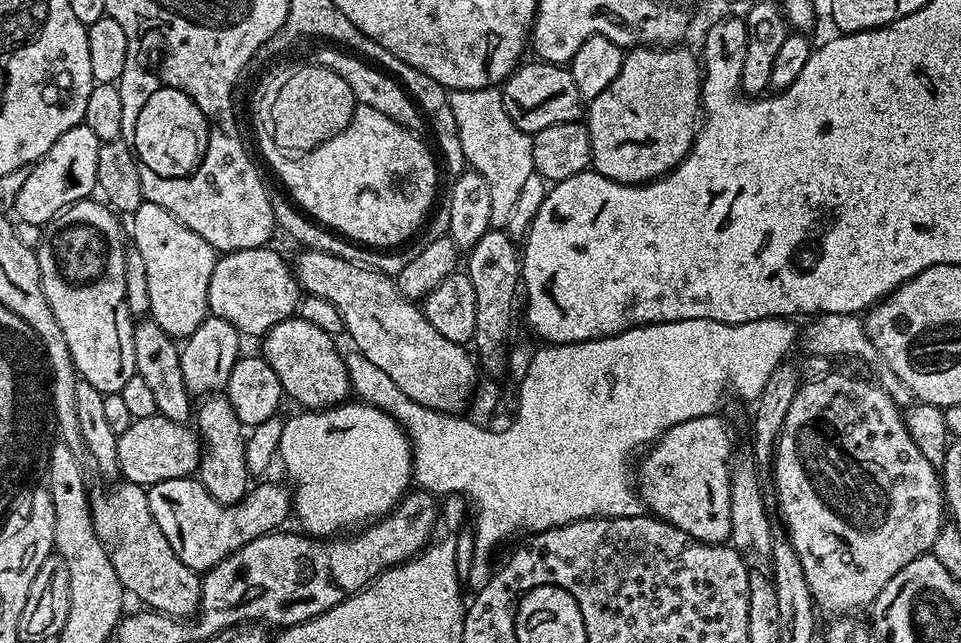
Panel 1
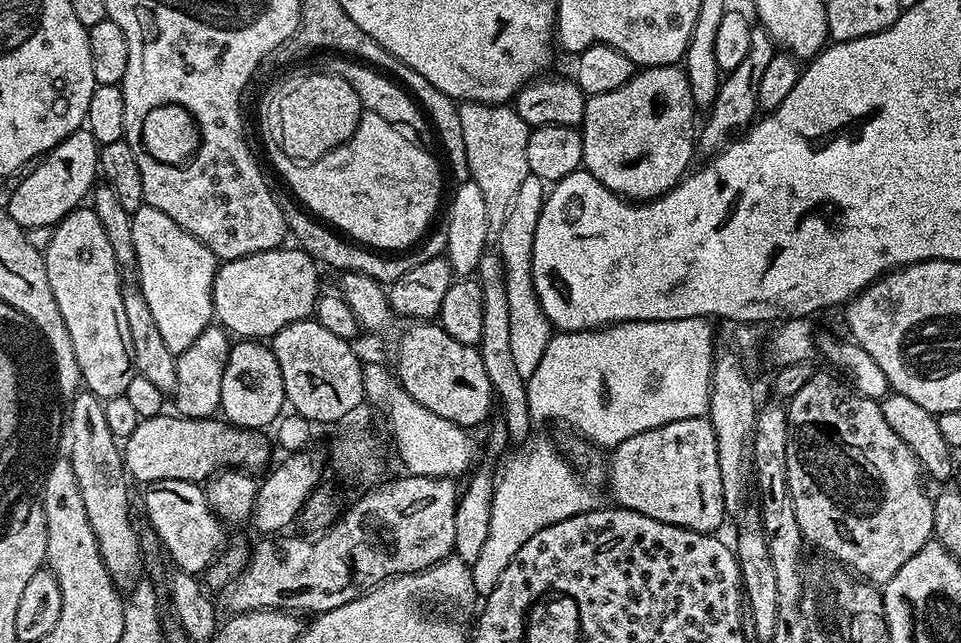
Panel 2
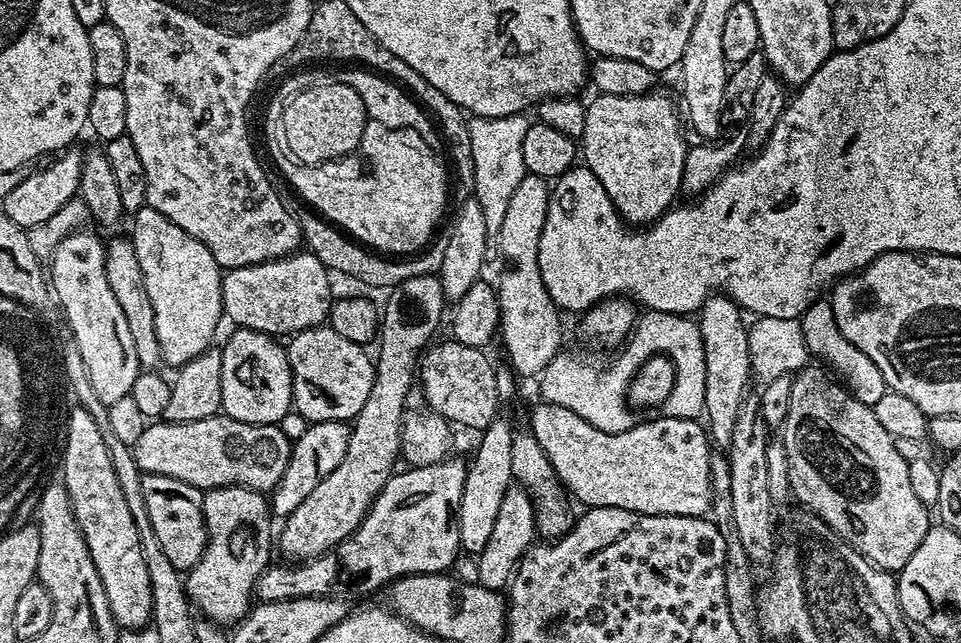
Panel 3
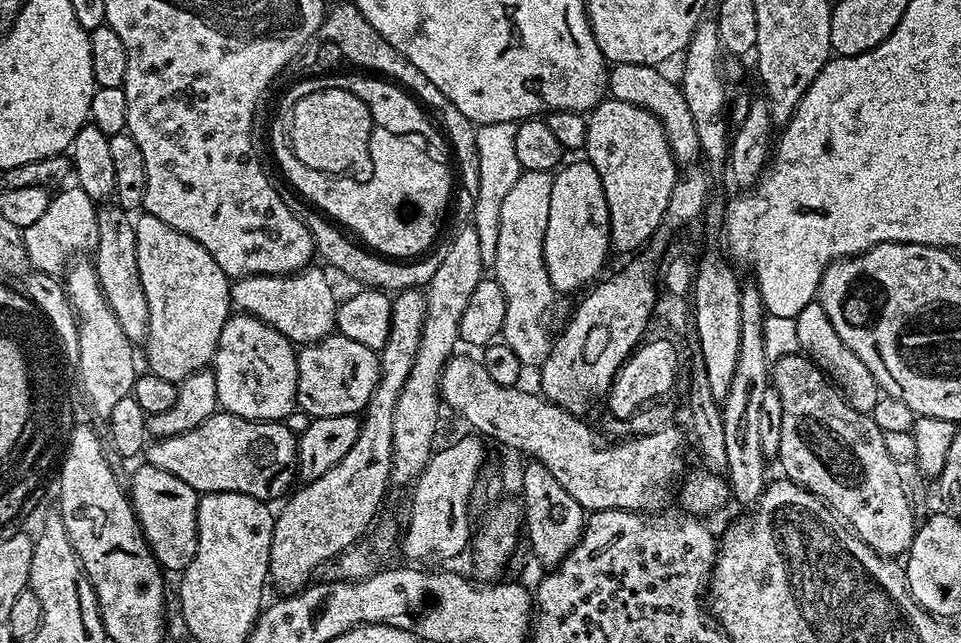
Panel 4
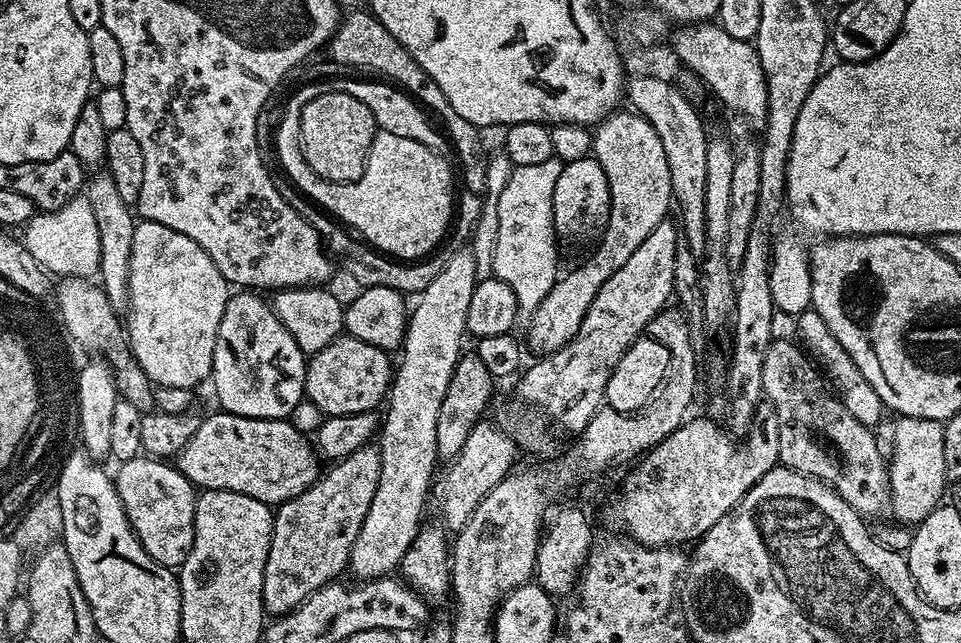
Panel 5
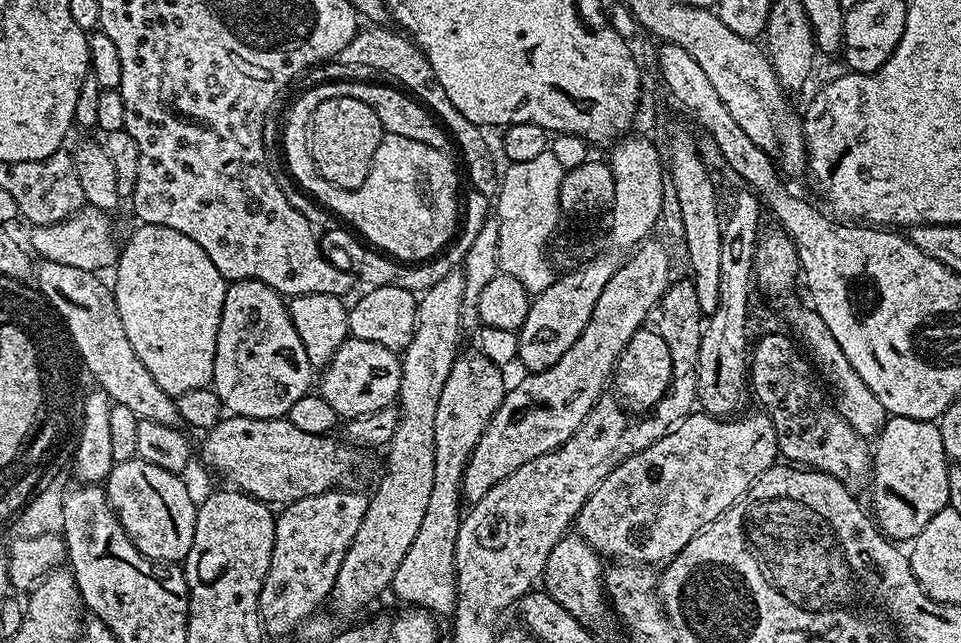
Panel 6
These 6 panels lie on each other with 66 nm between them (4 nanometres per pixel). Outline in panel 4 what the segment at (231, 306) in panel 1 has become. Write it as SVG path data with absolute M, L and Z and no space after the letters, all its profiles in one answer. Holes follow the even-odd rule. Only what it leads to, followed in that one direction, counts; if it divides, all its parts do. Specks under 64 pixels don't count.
M309 266L286 276L241 276L231 281L232 308L237 313L247 314L266 322L292 341L293 345L313 344L336 332L337 302L329 291L325 281L324 269L320 266Z

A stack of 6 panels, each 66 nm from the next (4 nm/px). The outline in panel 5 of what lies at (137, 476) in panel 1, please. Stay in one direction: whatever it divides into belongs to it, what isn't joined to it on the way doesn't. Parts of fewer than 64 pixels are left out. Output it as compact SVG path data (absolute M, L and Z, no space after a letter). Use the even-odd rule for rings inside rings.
M216 410L213 416L204 416L200 421L198 430L186 442L179 456L175 457L175 467L197 489L230 490L238 494L246 494L250 498L258 498L258 502L269 506L279 506L288 500L294 499L315 484L322 475L321 457L318 455L313 441L308 440L295 428L288 424L287 419L263 420L262 418L250 418L239 416L233 412Z

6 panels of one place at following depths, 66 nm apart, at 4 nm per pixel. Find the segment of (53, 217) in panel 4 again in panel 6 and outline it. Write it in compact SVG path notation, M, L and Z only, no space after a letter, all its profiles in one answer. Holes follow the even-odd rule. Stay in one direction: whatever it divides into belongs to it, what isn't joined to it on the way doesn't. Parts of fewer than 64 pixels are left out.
M86 204L60 223L37 225L32 230L31 249L36 254L38 252L41 259L58 262L60 265L75 266L87 272L97 273L106 268L111 269L119 260L120 248L112 236L112 224L109 219L109 213Z

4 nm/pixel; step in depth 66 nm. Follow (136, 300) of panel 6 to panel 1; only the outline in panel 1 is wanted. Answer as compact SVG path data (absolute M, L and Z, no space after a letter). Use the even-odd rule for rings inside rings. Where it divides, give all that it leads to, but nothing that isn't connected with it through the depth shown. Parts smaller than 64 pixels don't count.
M140 204L138 210L131 213L130 220L131 243L142 254L143 265L146 266L151 319L174 338L186 338L194 334L204 317L209 315L208 291L210 274L214 274L218 259L216 249L206 242L206 238L198 238L194 230L178 222L174 214L162 210L162 206L157 204Z

